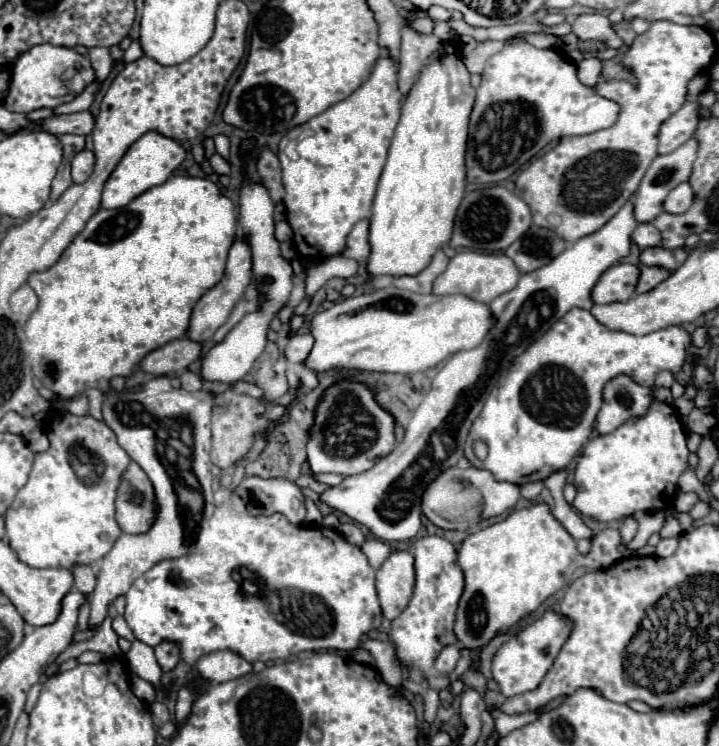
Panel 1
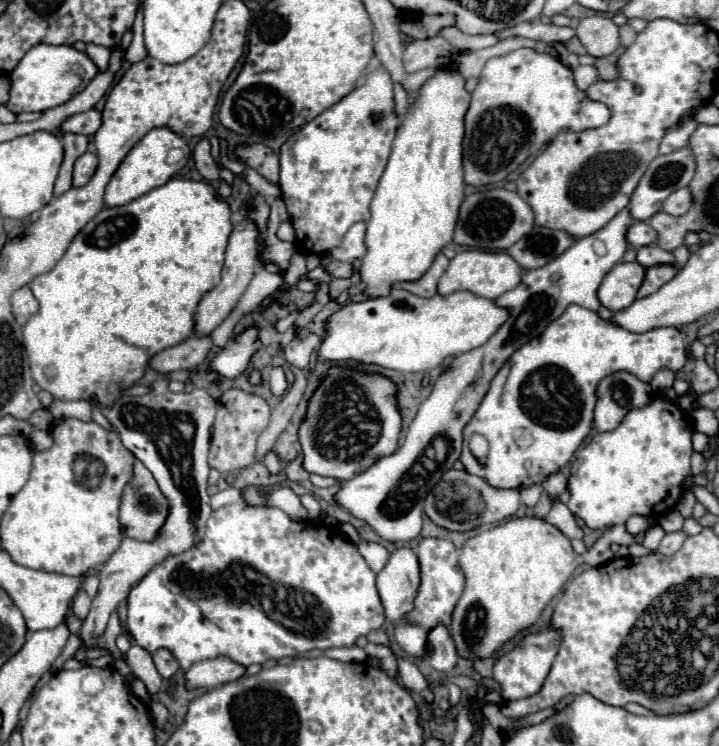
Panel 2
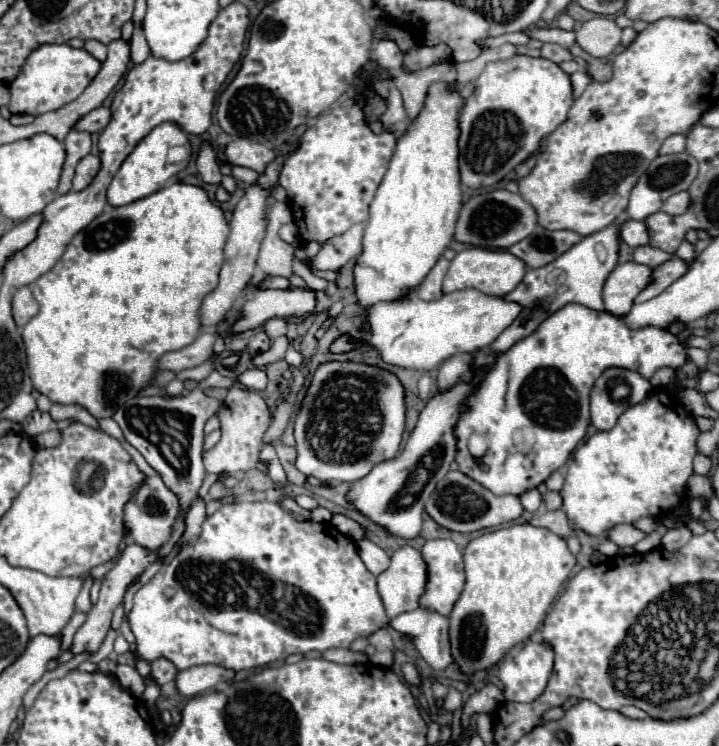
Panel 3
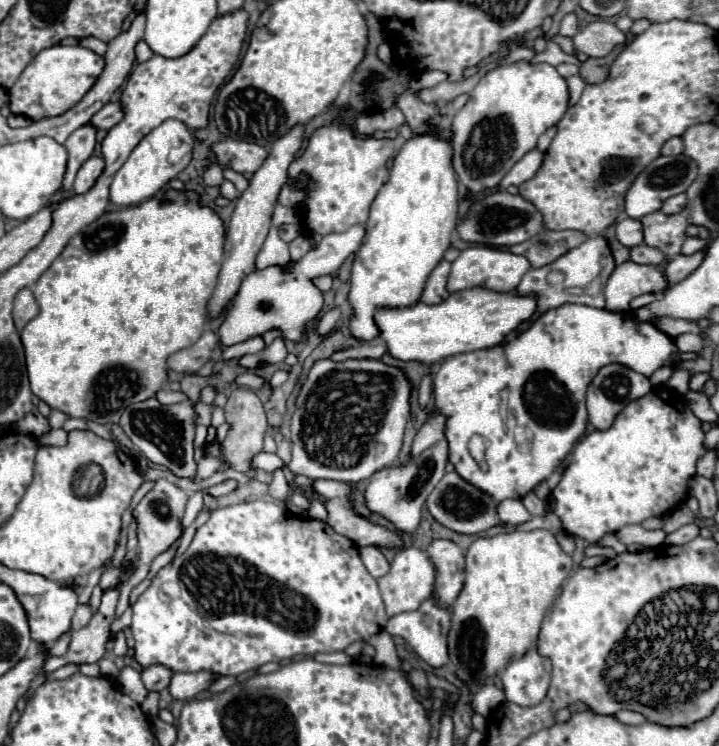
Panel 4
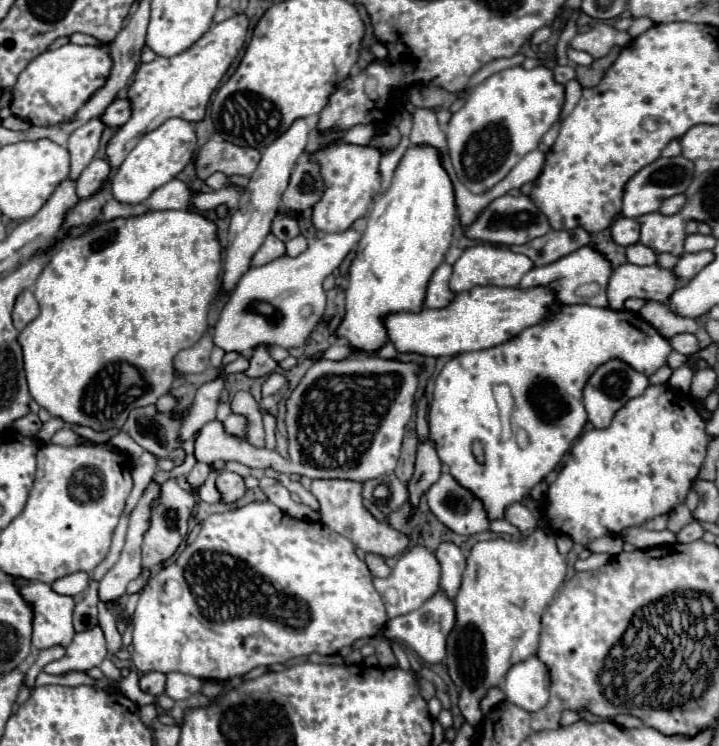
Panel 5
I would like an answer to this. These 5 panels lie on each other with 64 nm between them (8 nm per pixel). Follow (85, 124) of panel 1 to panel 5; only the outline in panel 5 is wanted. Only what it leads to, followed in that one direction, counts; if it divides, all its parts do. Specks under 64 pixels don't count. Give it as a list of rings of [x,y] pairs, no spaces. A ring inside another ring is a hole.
[[[120,98],[114,100],[102,114],[102,120],[106,120],[108,126],[116,128],[116,126],[124,126],[132,116],[132,104],[128,98]]]

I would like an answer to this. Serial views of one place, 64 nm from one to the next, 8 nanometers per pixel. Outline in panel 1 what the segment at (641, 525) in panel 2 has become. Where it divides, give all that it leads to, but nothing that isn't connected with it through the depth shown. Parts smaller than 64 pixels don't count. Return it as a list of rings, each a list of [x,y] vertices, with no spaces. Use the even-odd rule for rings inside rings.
[[[628,516],[624,522],[622,522],[622,528],[620,528],[620,534],[622,534],[622,544],[628,544],[632,538],[634,538],[634,534],[636,534],[636,530],[638,530],[638,520],[632,516]]]

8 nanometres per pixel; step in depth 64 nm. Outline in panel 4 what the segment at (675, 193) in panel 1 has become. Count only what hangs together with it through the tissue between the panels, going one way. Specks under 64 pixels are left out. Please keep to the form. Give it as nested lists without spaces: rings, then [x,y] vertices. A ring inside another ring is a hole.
[[[678,194],[678,196],[672,196],[664,202],[662,212],[664,214],[678,214],[684,206],[686,206],[686,194]]]

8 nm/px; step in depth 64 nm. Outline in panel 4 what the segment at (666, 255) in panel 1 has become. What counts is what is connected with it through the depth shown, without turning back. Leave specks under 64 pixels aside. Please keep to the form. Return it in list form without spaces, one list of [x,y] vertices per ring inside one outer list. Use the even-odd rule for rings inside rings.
[[[640,244],[640,246],[634,246],[630,250],[630,260],[636,262],[636,264],[652,264],[652,266],[660,266],[662,260],[664,260],[664,254],[658,252],[656,248],[650,248],[646,244]]]

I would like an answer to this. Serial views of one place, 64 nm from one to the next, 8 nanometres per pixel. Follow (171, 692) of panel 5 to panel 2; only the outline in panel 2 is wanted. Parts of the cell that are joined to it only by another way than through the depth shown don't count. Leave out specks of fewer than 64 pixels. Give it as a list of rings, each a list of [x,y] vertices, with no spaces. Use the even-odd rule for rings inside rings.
[[[220,656],[218,660],[202,660],[194,664],[190,670],[186,670],[186,690],[198,690],[198,688],[216,688],[226,682],[238,680],[244,674],[244,668],[240,664],[234,664],[232,660],[226,660]]]

